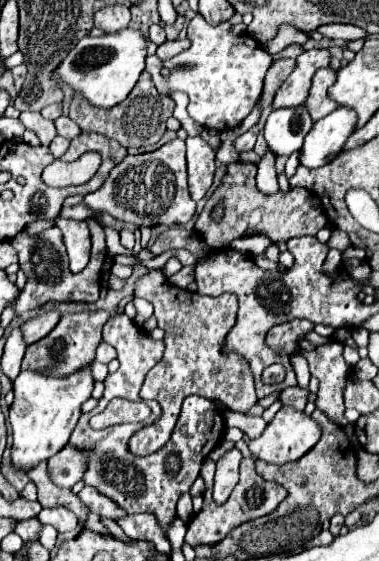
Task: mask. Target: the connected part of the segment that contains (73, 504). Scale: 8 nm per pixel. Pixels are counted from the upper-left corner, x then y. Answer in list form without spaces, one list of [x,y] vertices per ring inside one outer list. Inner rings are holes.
[[[38,464],[38,468],[32,468],[32,472],[28,476],[38,488],[38,502],[42,504],[42,508],[64,506],[64,508],[68,508],[68,510],[72,510],[76,514],[76,518],[80,522],[80,528],[86,526],[90,510],[78,500],[76,494],[72,494],[72,490],[62,490],[62,488],[54,486],[50,482],[48,472],[46,472],[46,464]]]

